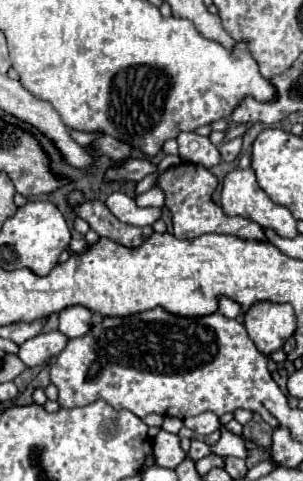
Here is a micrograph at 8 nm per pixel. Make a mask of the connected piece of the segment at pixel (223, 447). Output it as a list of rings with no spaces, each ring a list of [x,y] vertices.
[[[222,427],[222,437],[220,437],[220,441],[212,447],[212,453],[222,455],[222,457],[232,455],[232,457],[242,457],[242,459],[244,459],[244,457],[246,457],[246,447],[244,447],[242,437],[238,437],[238,435],[230,433],[226,427]]]

